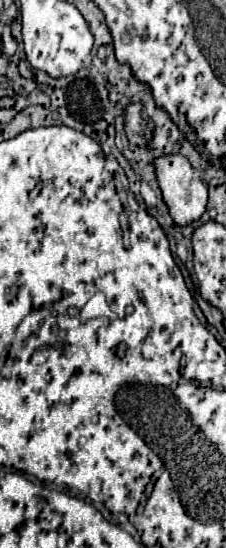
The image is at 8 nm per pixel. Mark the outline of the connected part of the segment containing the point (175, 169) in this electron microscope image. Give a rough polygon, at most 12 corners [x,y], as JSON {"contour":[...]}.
{"contour":[[181,154],[155,160],[175,224],[199,220],[207,186]]}

